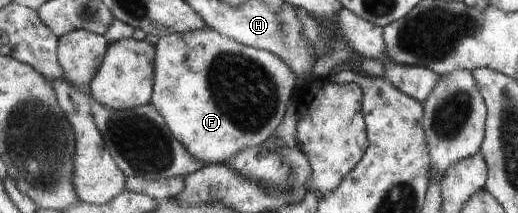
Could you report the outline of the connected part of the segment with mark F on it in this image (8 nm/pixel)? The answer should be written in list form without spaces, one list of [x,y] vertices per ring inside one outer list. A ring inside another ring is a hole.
[[[210,28],[208,31],[201,31],[198,33],[173,33],[169,36],[161,37],[155,46],[154,91],[151,103],[153,103],[159,109],[159,112],[165,117],[167,126],[171,129],[171,132],[200,161],[203,161],[206,166],[226,164],[227,160],[238,155],[240,150],[255,145],[261,145],[263,140],[265,140],[265,138],[267,138],[273,130],[275,130],[275,127],[282,119],[286,104],[289,101],[289,96],[291,96],[291,91],[294,90],[295,84],[298,83],[294,77],[294,73],[290,71],[290,68],[278,56],[261,49],[248,47],[231,37],[223,36],[222,33],[217,32],[215,29]]]

